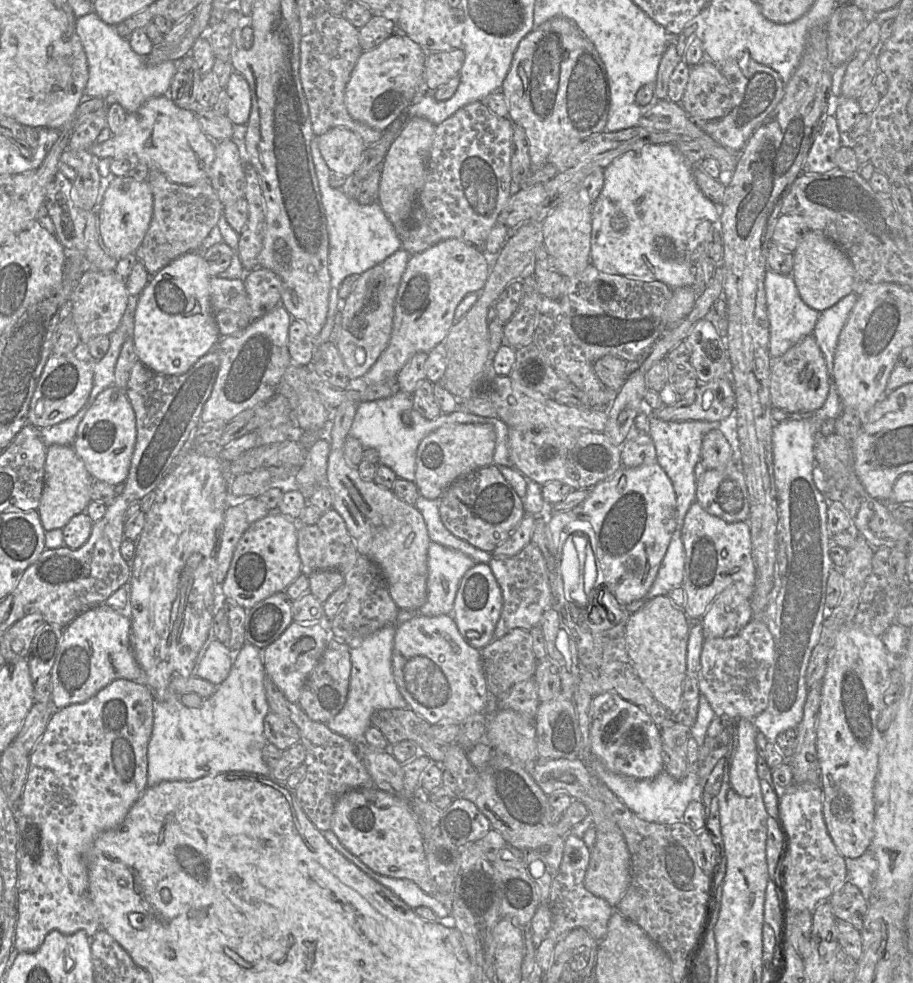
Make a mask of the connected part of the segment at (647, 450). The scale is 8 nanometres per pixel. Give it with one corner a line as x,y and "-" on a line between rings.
647,434
627,438
620,448
622,467
638,468
657,463
655,445

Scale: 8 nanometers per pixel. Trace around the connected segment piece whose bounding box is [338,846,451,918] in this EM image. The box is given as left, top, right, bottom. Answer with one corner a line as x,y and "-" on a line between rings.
344,846
340,852
346,859
355,864
370,878
390,890
410,909
421,906
429,907
438,918
445,918
451,914
450,910
436,899
433,895
427,894
420,887
409,879
393,878
378,874
365,865
358,857
349,852

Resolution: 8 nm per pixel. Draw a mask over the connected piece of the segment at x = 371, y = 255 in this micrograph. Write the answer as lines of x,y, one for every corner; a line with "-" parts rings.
314,135
312,138
310,148
327,220
329,238
328,269
331,285
327,319
322,331
315,339
316,345
331,337
335,327
336,314
344,301
338,295
343,280
349,275
361,275
402,248
395,227
387,218
378,201
362,205
356,199
347,197
341,189
336,189
330,185
330,169
320,152
317,137

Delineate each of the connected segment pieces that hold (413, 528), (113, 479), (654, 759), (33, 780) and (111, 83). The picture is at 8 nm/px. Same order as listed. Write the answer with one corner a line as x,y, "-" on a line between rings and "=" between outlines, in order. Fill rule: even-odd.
345,402
332,411
332,421
315,435
326,437
330,441
326,484
332,493
333,508
342,516
347,530
354,540
359,555
374,561
382,570
388,584
389,593
400,610
415,610
427,601
428,549
431,540
421,512
415,505
410,505
398,498
391,489
379,486
373,480
363,479
357,467
346,460
345,442
349,436
358,403
=
112,385
96,397
79,423
73,448
95,481
115,486
127,479
136,434
135,413
125,390
=
616,692
593,697
590,741
593,757
613,773
635,779
653,779
664,771
660,727
642,708
=
117,679
111,682
83,703
73,704
53,712
44,734
29,755
26,782
19,802
17,806
14,806
14,817
17,824
17,922
14,936
14,951
16,953
37,951
51,931
59,931
64,935
85,931
92,938
98,931
102,930
99,913
89,894
86,855
99,834
116,828
123,822
134,803
147,788
147,749
153,728
153,716
154,697
150,688
145,683
125,679
=
94,11
76,19
75,31
81,40
88,63
84,98
102,98
108,105
118,103
127,113
132,113
147,100
167,95
178,61
146,65
146,56
136,54
128,39
122,38
115,26
103,22

